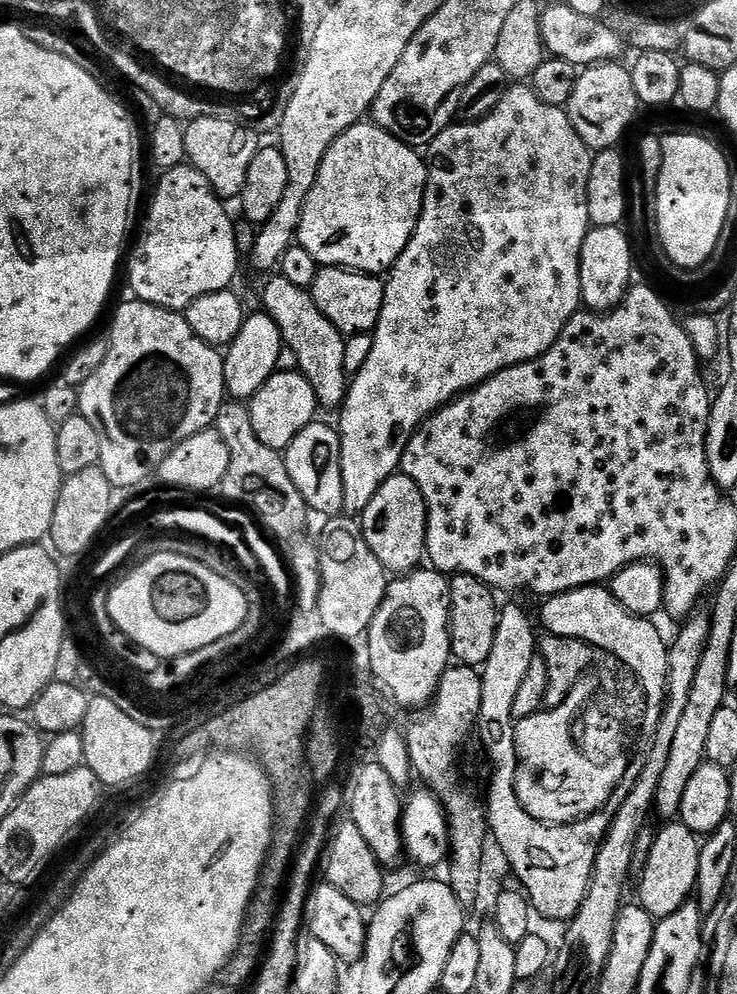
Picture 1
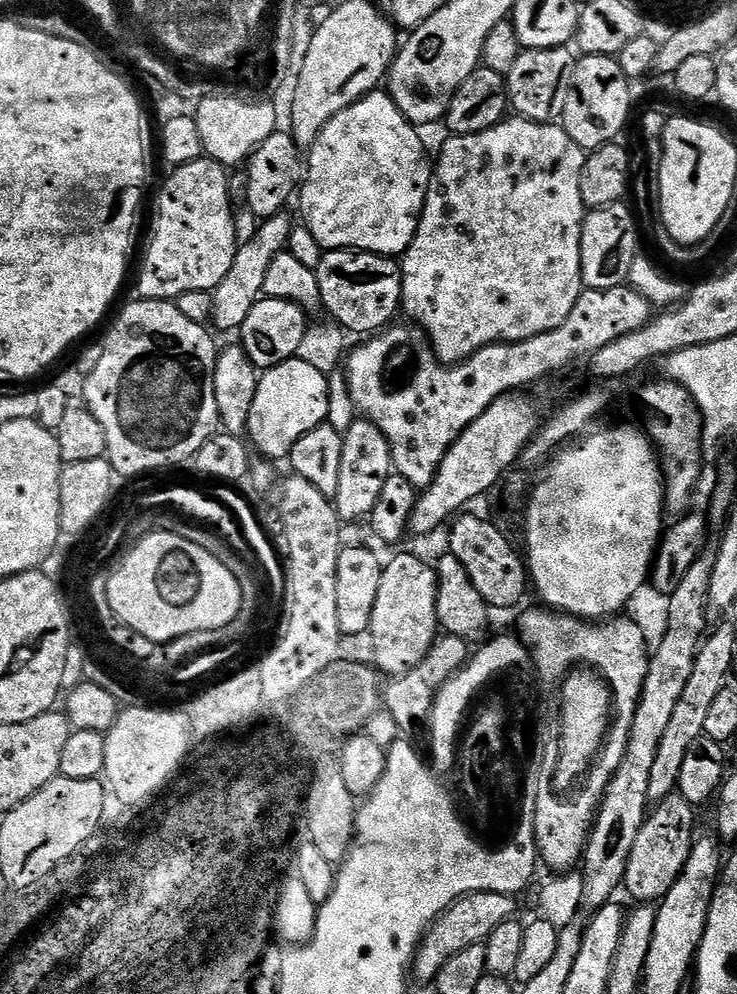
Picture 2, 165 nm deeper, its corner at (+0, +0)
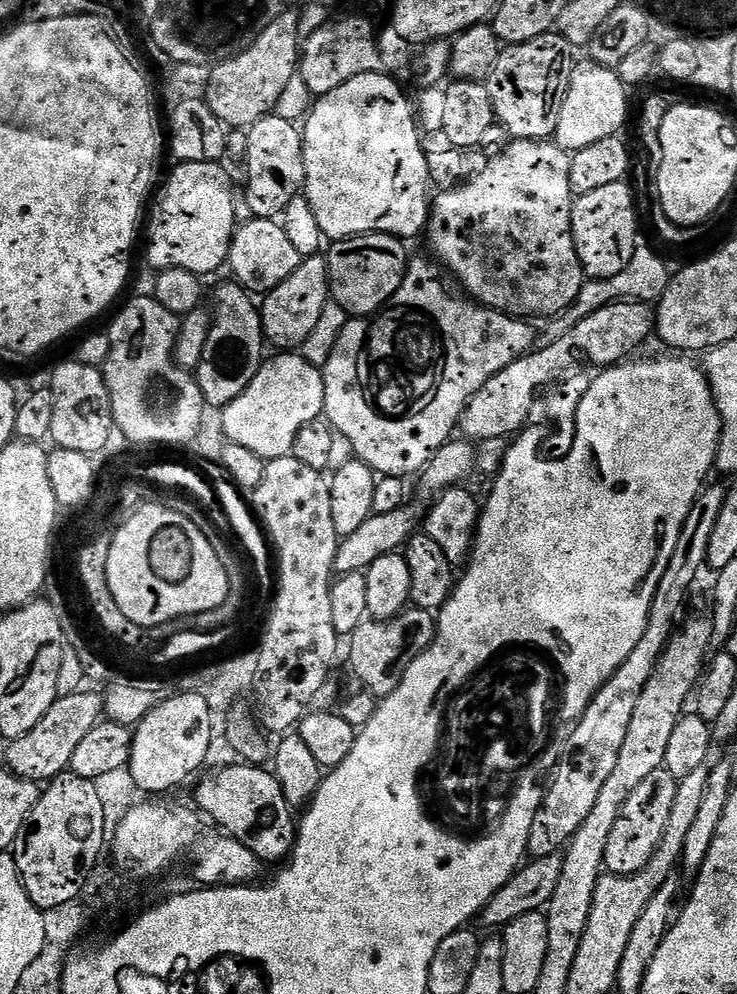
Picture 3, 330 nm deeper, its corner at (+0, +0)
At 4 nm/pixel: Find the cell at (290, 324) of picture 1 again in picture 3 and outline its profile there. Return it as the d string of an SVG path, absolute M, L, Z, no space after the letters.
M248 218L241 223L232 234L232 245L228 255L227 267L232 268L235 283L241 284L249 294L267 294L277 288L294 270L298 270L301 257L298 250L294 250L290 238L286 238L283 223L276 220L261 220Z

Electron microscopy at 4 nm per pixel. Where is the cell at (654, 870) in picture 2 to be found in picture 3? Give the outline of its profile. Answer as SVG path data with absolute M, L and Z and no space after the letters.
M667 768L654 770L643 780L638 782L638 787L626 798L626 802L620 805L618 822L614 822L614 830L610 830L610 838L606 838L606 854L604 855L605 869L614 876L629 876L646 866L650 858L654 856L654 850L658 850L658 842L662 842L662 834L666 834L666 822L670 822L670 810L674 810L674 794L678 794L678 779Z

